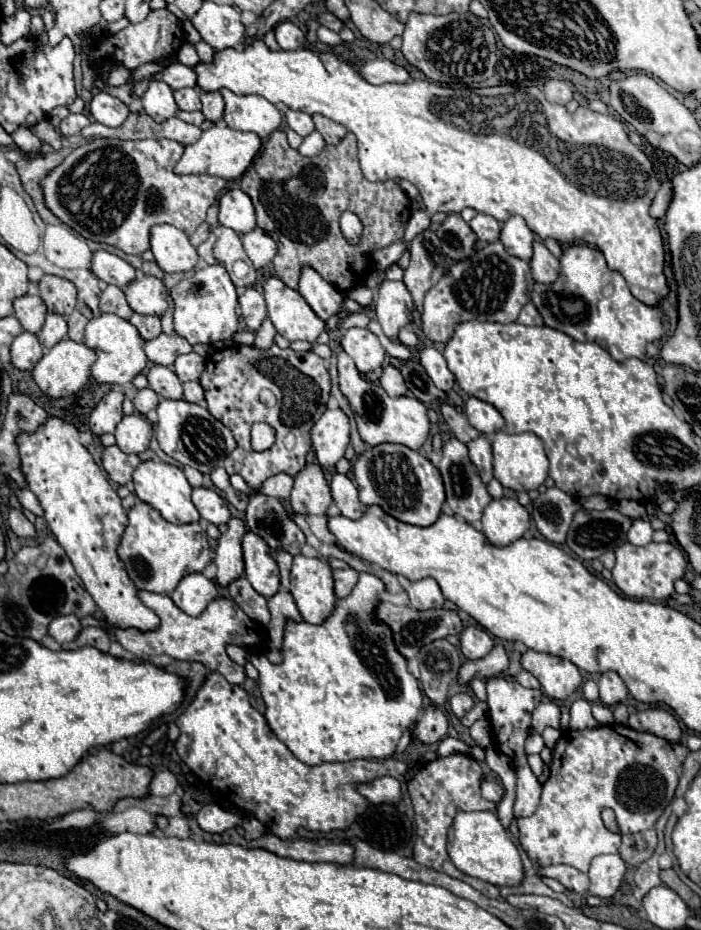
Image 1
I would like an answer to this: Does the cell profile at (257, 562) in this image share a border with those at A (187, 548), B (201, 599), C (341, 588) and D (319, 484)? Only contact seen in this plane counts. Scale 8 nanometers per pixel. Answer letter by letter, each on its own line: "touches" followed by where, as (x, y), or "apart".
A: apart
B: apart
C: apart
D: apart

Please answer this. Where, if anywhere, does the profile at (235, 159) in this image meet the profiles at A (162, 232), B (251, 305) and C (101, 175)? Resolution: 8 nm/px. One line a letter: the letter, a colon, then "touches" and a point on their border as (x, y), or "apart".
A: apart
B: apart
C: touches (195, 174)

